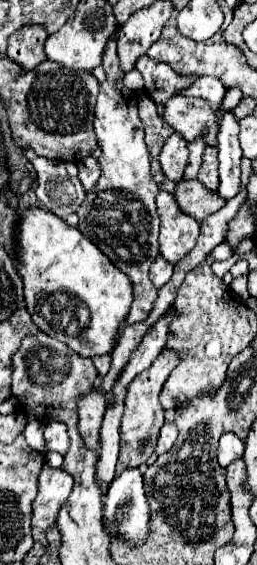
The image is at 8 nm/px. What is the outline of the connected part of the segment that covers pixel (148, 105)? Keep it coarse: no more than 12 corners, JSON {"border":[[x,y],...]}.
{"border":[[141,97],[141,123],[151,155],[151,175],[161,183],[165,175],[157,157],[173,131],[163,123],[157,105]]}

